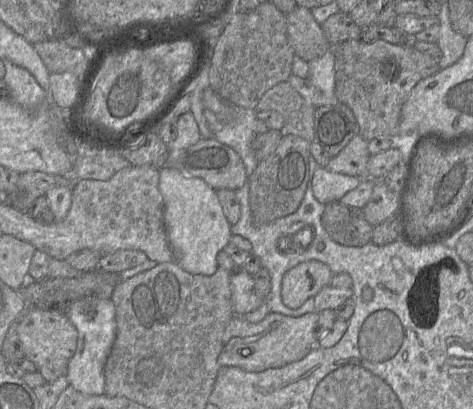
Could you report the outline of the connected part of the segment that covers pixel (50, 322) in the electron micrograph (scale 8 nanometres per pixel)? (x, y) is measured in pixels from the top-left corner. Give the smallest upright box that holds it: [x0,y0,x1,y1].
[18,309,78,383]

